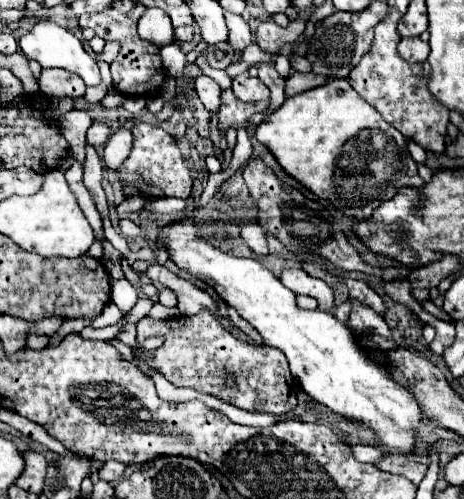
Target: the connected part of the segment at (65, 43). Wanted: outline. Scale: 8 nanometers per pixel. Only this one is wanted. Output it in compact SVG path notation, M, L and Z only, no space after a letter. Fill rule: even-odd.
M39 20L39 22L33 26L33 30L27 32L27 34L19 40L19 46L21 46L23 54L25 54L29 60L39 62L43 68L65 68L65 70L69 70L69 72L77 72L77 74L85 80L87 86L99 86L99 84L101 84L99 66L97 66L97 62L85 52L81 40L75 36L73 32L57 26L57 24L51 22L51 20Z

